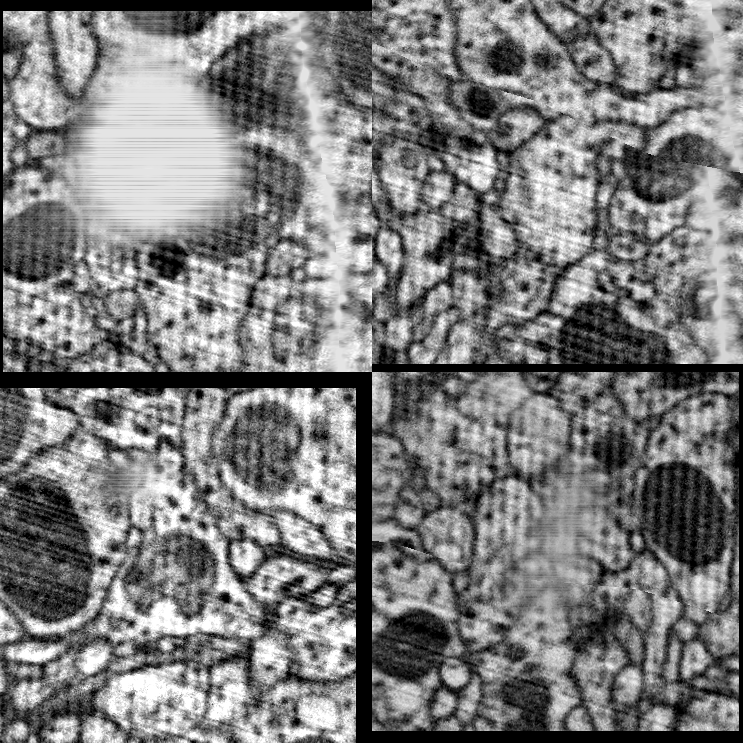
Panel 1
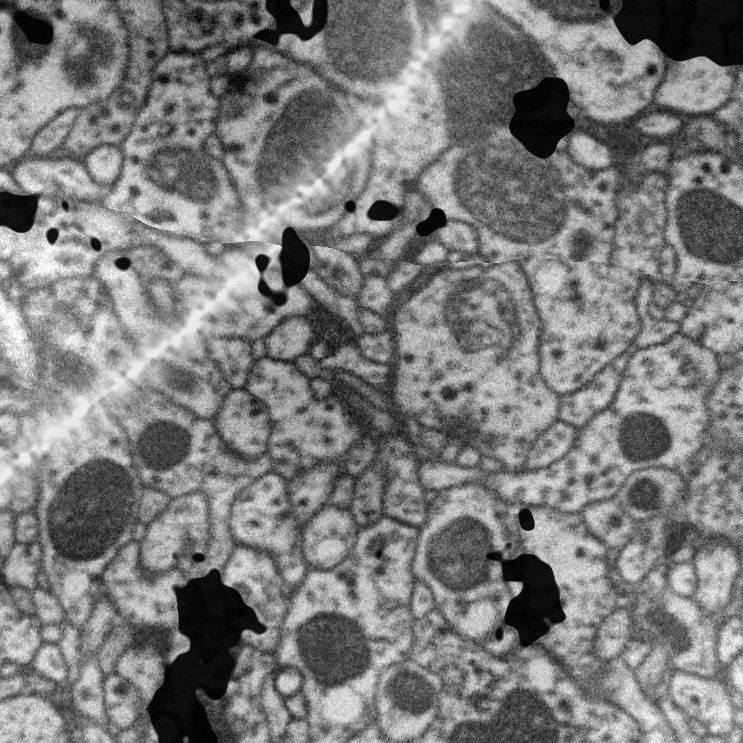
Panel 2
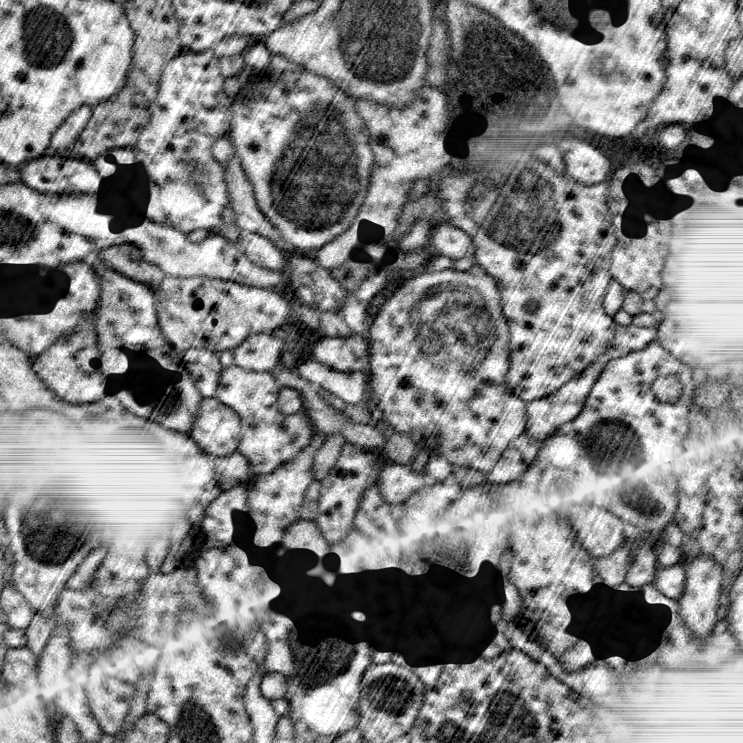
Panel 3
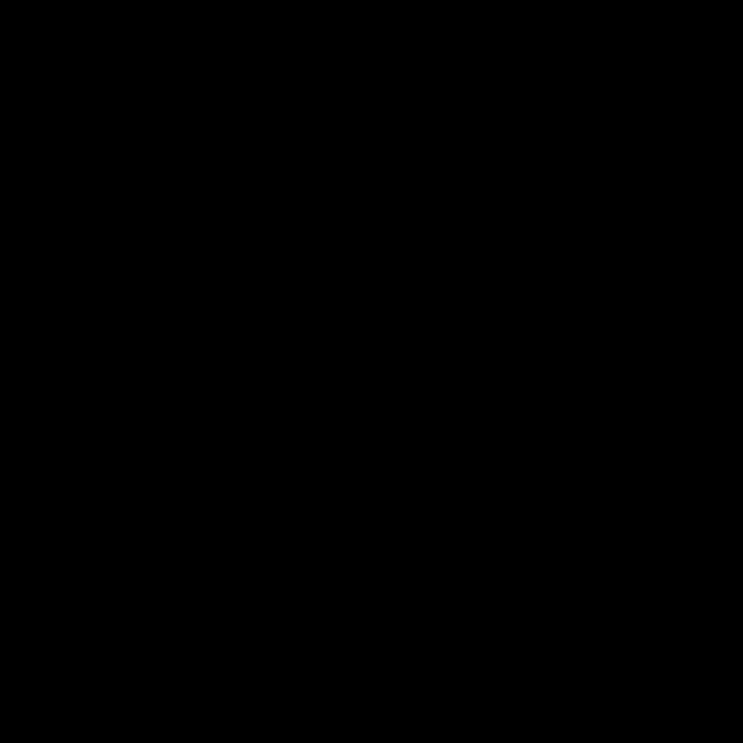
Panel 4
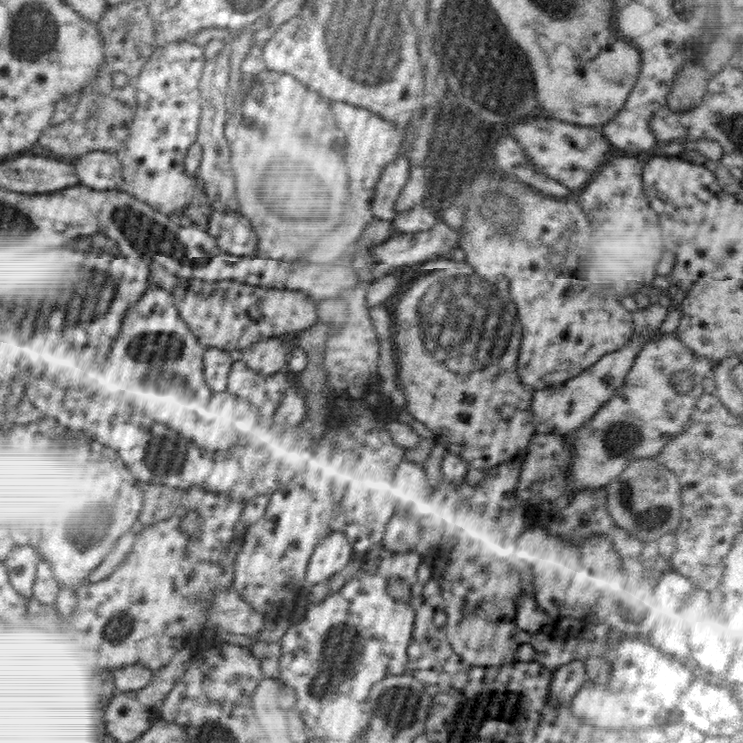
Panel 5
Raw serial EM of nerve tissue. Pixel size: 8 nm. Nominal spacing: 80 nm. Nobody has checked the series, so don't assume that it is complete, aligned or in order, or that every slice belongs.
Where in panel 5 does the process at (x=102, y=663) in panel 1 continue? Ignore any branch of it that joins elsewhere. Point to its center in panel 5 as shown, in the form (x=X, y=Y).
(x=238, y=237)

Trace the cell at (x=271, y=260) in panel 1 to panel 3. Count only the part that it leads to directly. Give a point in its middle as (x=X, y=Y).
(x=449, y=240)

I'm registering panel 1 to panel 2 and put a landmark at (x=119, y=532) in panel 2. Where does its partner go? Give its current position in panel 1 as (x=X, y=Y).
(x=658, y=537)

